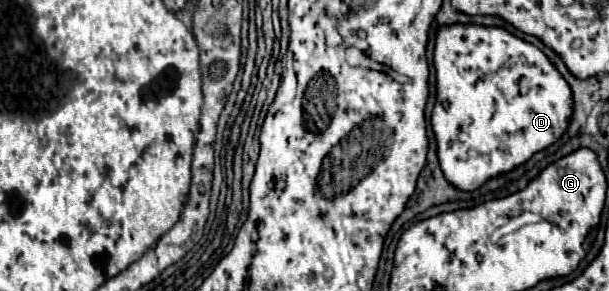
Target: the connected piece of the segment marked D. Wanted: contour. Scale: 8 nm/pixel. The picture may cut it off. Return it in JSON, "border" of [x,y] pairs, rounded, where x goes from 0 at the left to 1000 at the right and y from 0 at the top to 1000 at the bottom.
{"border":[[[739,86],[726,93],[713,162],[719,326],[709,381],[709,443],[719,491],[719,546],[729,608],[752,649],[778,656],[798,615],[831,595],[880,519],[906,498],[929,443],[939,395],[939,313],[900,196],[824,93]]]}

